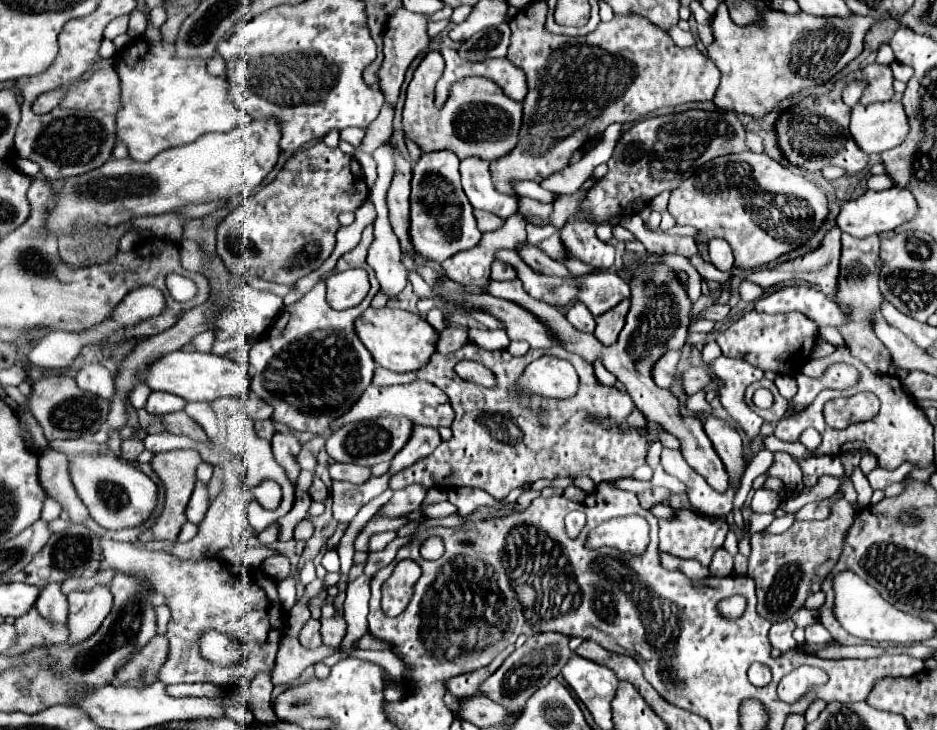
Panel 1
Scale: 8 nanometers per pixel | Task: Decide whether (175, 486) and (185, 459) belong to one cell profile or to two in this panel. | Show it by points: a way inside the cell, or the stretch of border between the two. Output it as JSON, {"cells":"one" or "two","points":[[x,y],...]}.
{"cells":"one","points":[[180,474]]}

